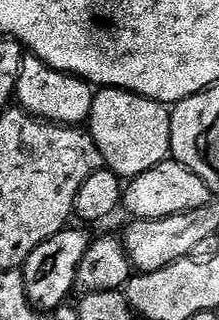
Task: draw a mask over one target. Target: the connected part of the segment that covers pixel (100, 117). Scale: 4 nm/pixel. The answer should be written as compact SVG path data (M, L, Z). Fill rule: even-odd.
M99 88L93 98L89 131L97 150L101 150L104 165L117 173L120 178L130 178L153 170L162 160L171 156L171 114L166 104L158 104L144 96L126 92L120 88Z

